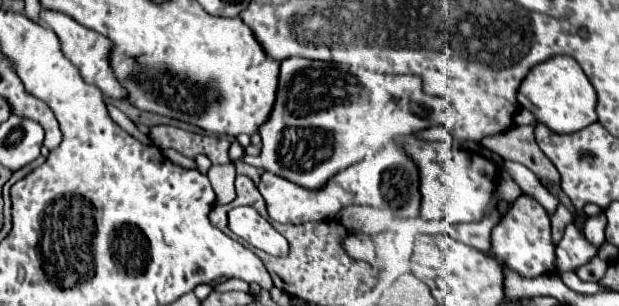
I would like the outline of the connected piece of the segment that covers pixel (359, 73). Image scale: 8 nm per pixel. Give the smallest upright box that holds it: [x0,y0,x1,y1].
[243,57,457,191]

